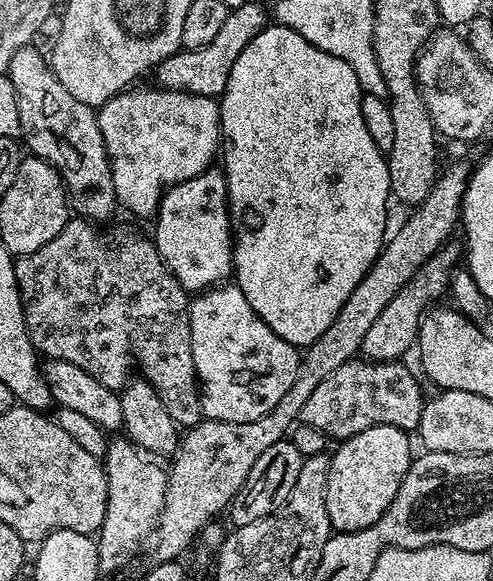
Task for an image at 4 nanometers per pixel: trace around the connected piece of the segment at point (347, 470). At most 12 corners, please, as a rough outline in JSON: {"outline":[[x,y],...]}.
{"outline":[[372,426],[332,451],[334,531],[373,528],[405,482],[409,434]]}

